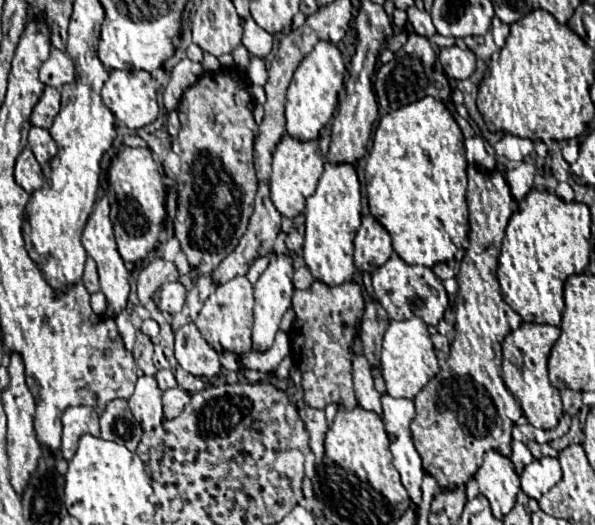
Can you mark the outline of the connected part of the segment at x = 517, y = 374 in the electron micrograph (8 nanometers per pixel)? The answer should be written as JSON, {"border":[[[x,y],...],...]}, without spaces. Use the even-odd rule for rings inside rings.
{"border":[[[521,323],[519,329],[511,331],[503,339],[503,381],[507,389],[513,393],[517,403],[523,409],[527,421],[537,429],[553,429],[557,427],[563,405],[559,397],[559,389],[549,383],[547,377],[547,359],[553,343],[561,335],[559,327],[553,325],[539,325],[539,323]]]}

